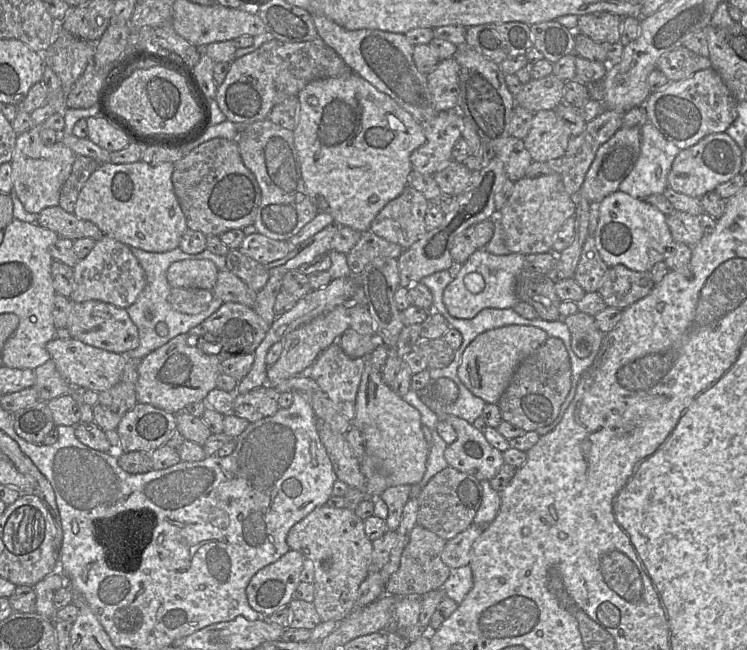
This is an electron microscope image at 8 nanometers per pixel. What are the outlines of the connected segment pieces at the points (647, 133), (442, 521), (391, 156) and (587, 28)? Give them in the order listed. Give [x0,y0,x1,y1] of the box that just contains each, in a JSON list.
[[619,122,681,199],[417,466,483,541],[293,72,426,233],[576,12,622,44]]

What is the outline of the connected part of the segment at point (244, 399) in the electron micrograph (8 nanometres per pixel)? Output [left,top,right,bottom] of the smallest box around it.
[233,383,280,423]

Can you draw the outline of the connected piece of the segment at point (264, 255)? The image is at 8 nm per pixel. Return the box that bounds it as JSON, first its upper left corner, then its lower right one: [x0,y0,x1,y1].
[238,233,290,264]

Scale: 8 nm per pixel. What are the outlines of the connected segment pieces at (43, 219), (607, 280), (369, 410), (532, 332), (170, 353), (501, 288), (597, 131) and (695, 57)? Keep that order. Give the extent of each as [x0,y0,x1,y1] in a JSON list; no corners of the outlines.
[[37,206,104,241],[597,265,655,309],[353,354,429,498],[458,325,548,404],[137,333,221,414],[443,249,526,319],[555,109,624,195],[657,47,711,82]]

